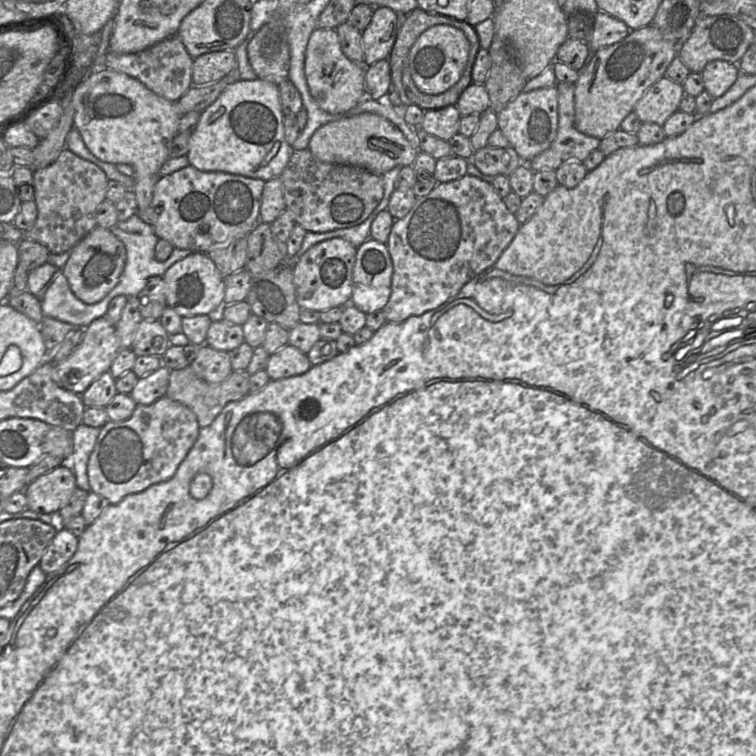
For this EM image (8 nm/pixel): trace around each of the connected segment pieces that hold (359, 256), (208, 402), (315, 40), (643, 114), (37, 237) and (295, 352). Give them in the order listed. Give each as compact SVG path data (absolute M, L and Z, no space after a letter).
M368 238L357 247L350 303L365 314L382 311L391 295L392 276L386 243Z
M190 366L183 369L171 370L166 397L187 406L196 416L200 427L212 423L215 417L230 402L237 401L250 393L247 371L232 371L231 374L219 383L210 383L199 378Z
M317 27L311 33L305 53L305 77L317 105L331 114L346 112L365 96L366 67L351 61L342 51L335 28Z
M663 76L646 90L632 111L642 123L656 123L663 126L678 110L683 96L682 85Z
M68 149L46 168L34 171L35 203L38 215L24 239L44 245L51 254L70 252L91 230L97 227L98 206L106 200L108 178L101 168Z
M286 345L269 356L265 368L270 380L280 380L306 373L312 364L306 354L291 345Z

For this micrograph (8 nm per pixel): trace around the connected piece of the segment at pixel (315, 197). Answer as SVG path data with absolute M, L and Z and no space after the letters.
M308 148L292 152L280 179L286 209L293 212L296 224L307 232L324 233L357 226L368 218L384 196L382 175L358 166L320 161Z

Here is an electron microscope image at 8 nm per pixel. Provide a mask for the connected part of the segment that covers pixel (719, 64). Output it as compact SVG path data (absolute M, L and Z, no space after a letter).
M725 60L711 61L701 71L704 90L713 98L718 98L725 94L734 84L738 74L737 64Z

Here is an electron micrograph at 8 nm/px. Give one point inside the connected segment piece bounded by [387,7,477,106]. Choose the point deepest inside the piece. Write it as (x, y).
(417, 21)

